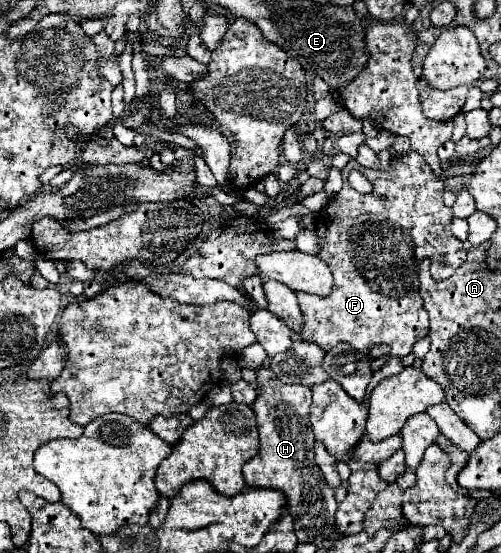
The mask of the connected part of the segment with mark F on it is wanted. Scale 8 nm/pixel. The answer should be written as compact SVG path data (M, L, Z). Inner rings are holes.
M406 152L402 158L391 163L390 170L371 170L358 166L358 162L350 160L348 166L342 170L344 186L334 196L334 202L330 202L330 208L320 214L316 220L316 234L318 234L318 258L322 258L334 276L332 294L328 296L316 296L306 292L296 292L296 300L304 318L304 326L300 330L302 340L318 344L322 350L330 350L336 342L348 342L358 352L362 352L368 360L374 360L370 356L370 348L374 344L388 344L392 358L404 358L410 354L416 340L424 338L428 334L428 314L422 306L422 298L418 294L418 274L420 264L424 258L440 260L444 254L444 270L430 270L434 280L450 278L456 268L464 262L466 252L462 248L462 242L452 236L450 224L452 224L452 210L442 202L444 194L444 182L436 178L430 170L430 166L424 162L422 156L414 152ZM350 170L360 170L364 173L374 190L370 194L360 194L348 184Z

